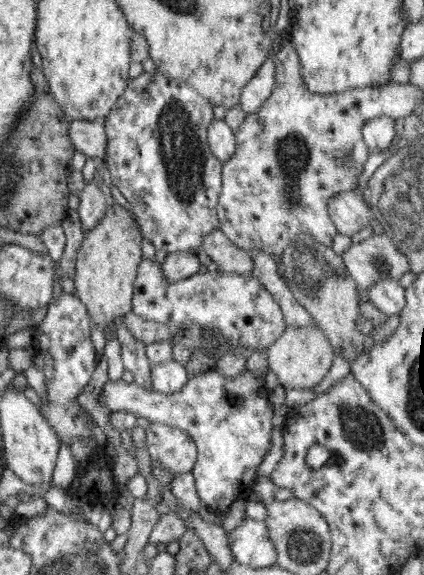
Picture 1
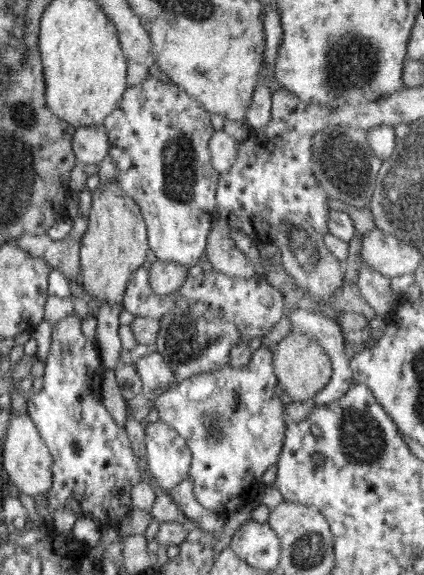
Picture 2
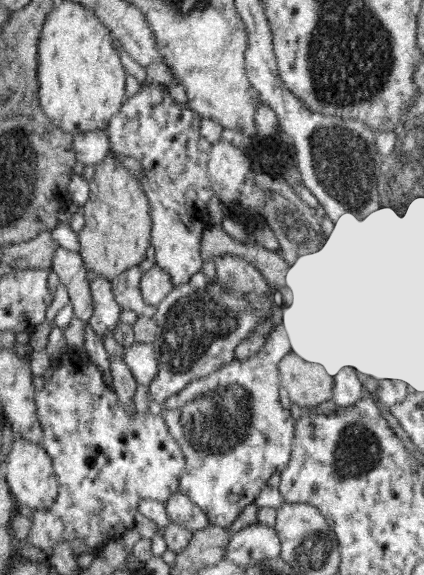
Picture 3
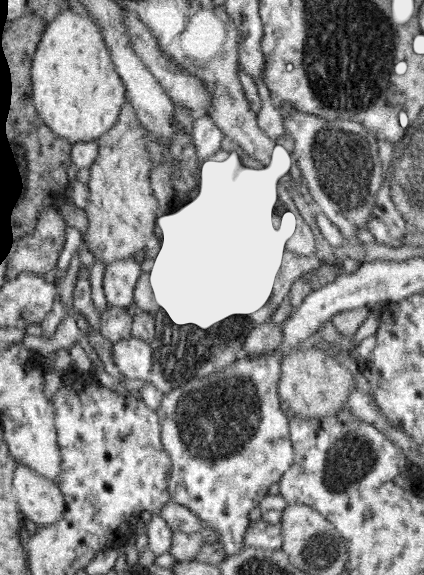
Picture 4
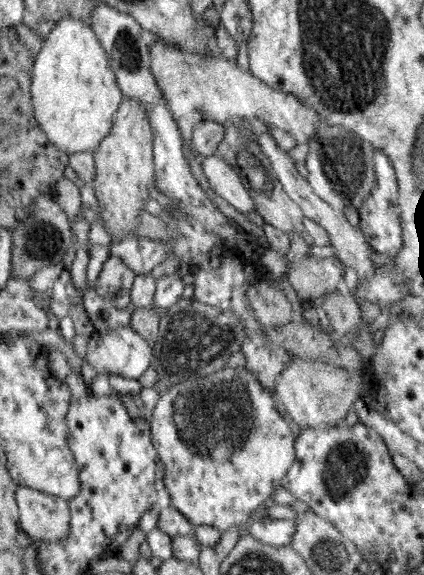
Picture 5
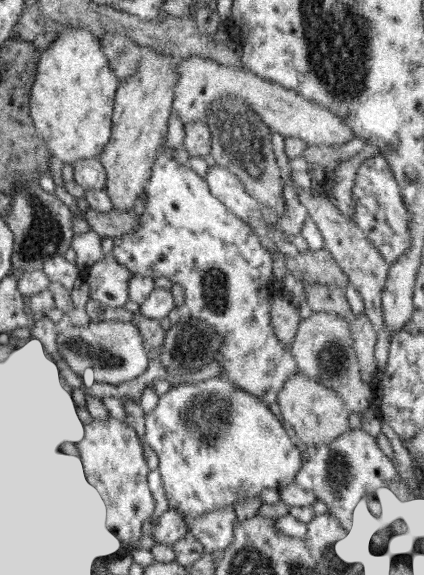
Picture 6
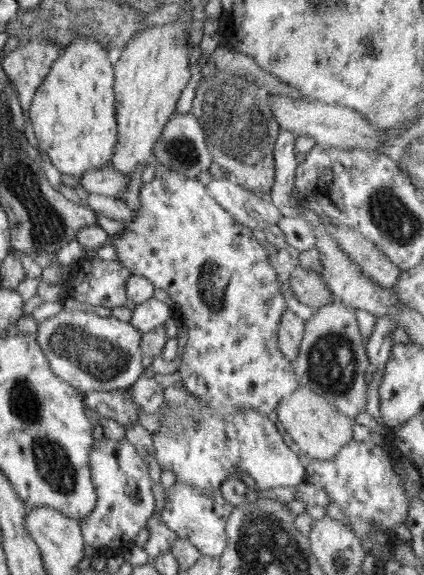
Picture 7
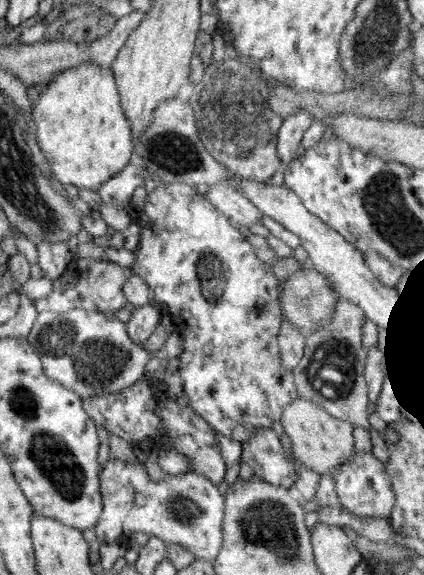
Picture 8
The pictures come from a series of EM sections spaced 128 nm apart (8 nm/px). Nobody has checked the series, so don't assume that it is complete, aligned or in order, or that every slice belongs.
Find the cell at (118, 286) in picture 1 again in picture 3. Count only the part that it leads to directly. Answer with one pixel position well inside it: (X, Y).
(117, 235)

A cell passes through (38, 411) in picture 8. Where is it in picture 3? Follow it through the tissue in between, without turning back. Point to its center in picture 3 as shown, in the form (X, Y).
(11, 375)

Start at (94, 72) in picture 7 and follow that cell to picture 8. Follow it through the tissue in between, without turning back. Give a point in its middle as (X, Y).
(81, 127)

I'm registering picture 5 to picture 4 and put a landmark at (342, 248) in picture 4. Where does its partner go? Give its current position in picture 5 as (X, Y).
(342, 248)

